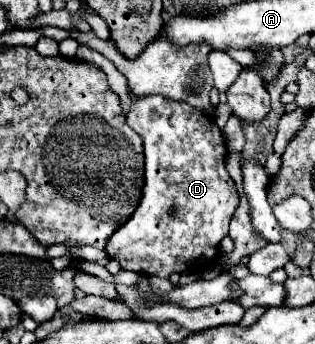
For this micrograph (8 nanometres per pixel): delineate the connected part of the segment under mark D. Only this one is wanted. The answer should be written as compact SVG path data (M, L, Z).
M161 95L133 99L127 123L143 137L145 143L143 199L131 219L109 237L105 253L111 259L117 259L125 271L155 275L161 279L169 279L171 273L197 273L219 257L219 243L227 237L229 221L239 205L239 193L225 169L225 137L211 115L203 115L203 111L191 107L189 103L163 99Z

